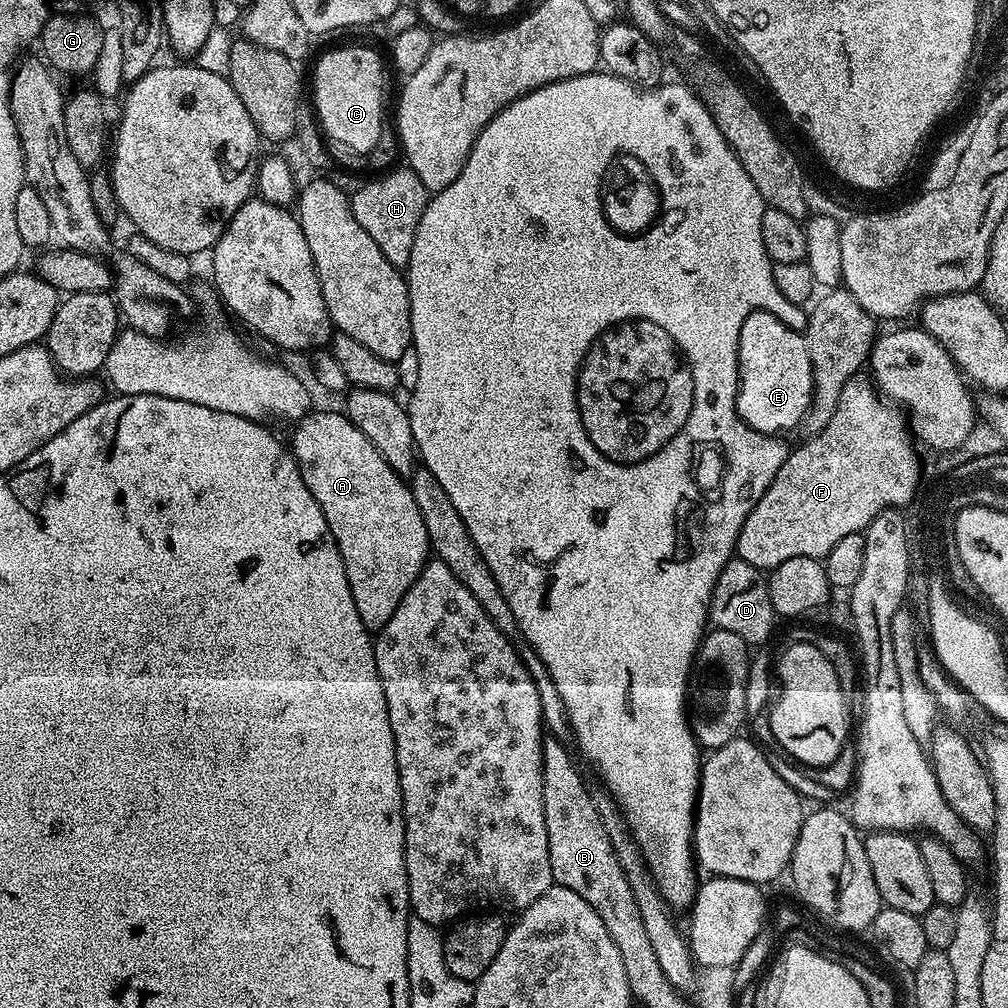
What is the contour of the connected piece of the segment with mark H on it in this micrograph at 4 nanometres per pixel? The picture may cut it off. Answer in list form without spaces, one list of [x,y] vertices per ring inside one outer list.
[[[396,166],[377,176],[380,177],[377,180],[369,179],[362,190],[350,197],[352,213],[354,218],[358,218],[358,226],[362,226],[362,230],[374,238],[378,250],[386,254],[386,262],[404,270],[410,262],[410,250],[414,250],[414,234],[418,230],[418,222],[422,222],[430,193],[426,186],[422,186],[418,174],[414,174],[407,166]]]

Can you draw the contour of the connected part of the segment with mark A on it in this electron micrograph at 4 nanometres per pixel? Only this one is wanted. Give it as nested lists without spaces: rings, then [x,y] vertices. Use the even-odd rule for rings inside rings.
[[[309,411],[295,428],[290,451],[296,457],[310,494],[314,494],[318,506],[322,506],[330,534],[334,534],[342,554],[350,594],[354,594],[354,606],[358,606],[358,614],[368,629],[384,628],[394,610],[398,610],[402,594],[414,586],[418,574],[430,559],[426,522],[422,522],[422,514],[418,514],[418,502],[414,502],[409,481],[386,466],[386,458],[374,450],[370,438],[366,438],[366,434],[362,434],[362,430],[358,430],[358,426],[341,412]]]

